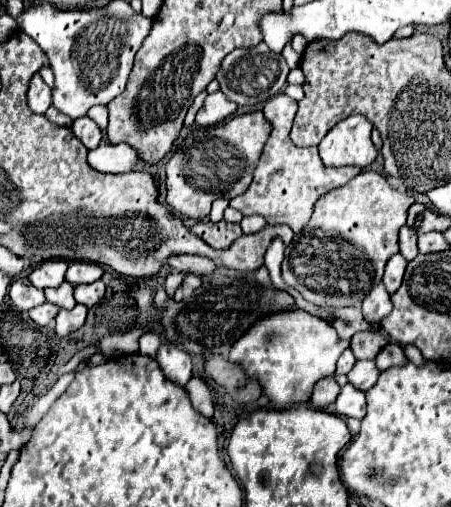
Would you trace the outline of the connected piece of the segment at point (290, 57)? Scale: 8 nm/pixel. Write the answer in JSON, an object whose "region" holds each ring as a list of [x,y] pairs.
{"region":[[[291,40],[286,44],[281,54],[291,70],[299,66],[301,55],[292,49]]]}

